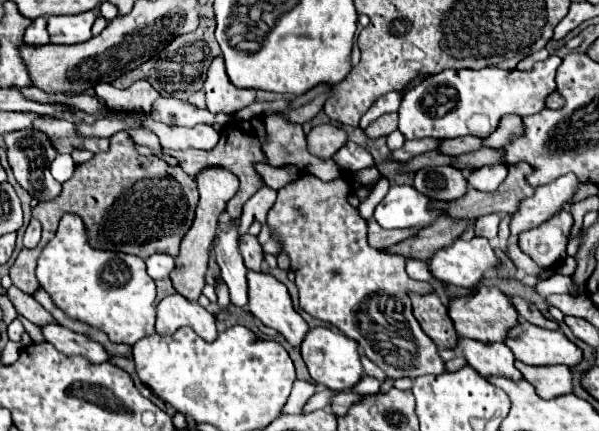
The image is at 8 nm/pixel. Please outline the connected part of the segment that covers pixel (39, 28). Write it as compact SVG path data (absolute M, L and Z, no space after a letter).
M35 18L33 24L25 30L25 44L29 46L43 46L49 44L49 34L45 28L45 18Z

